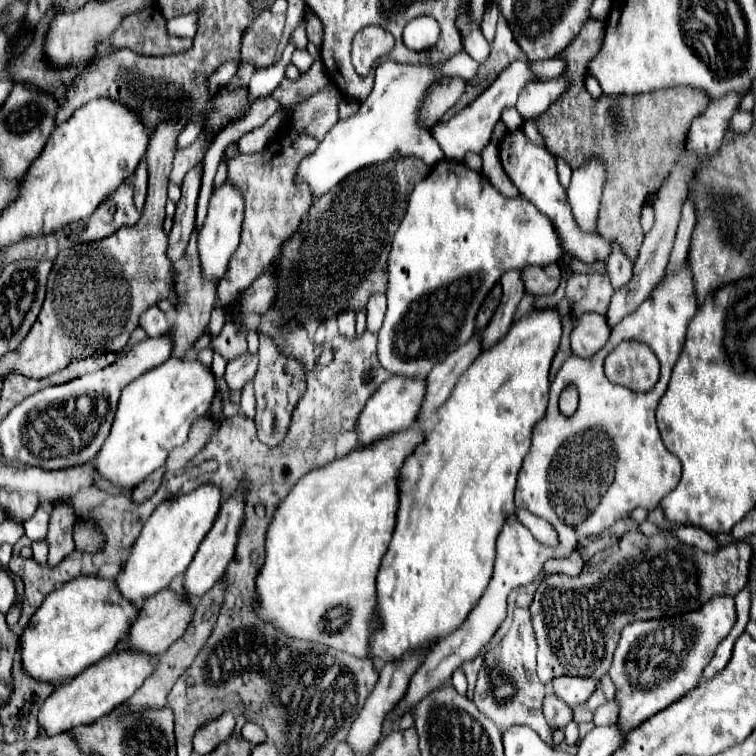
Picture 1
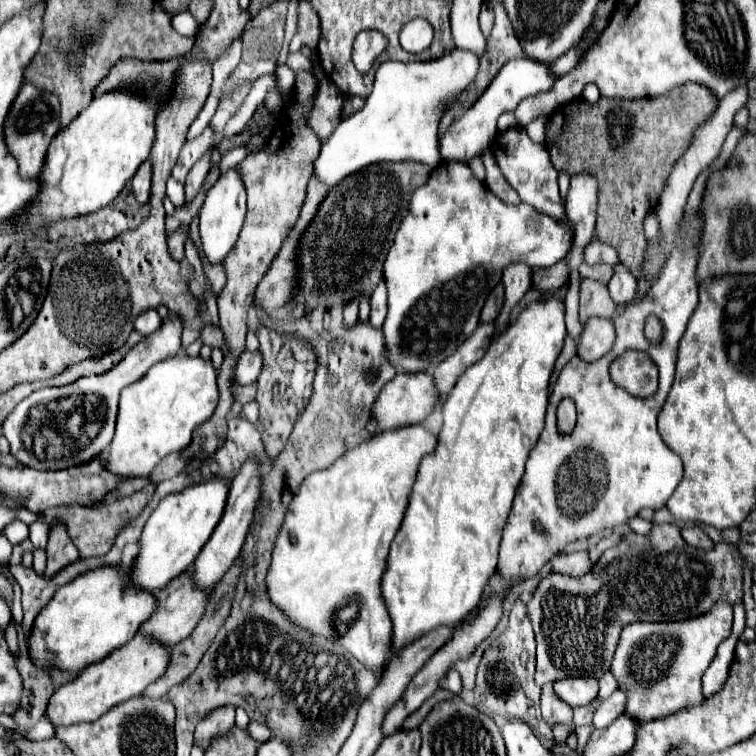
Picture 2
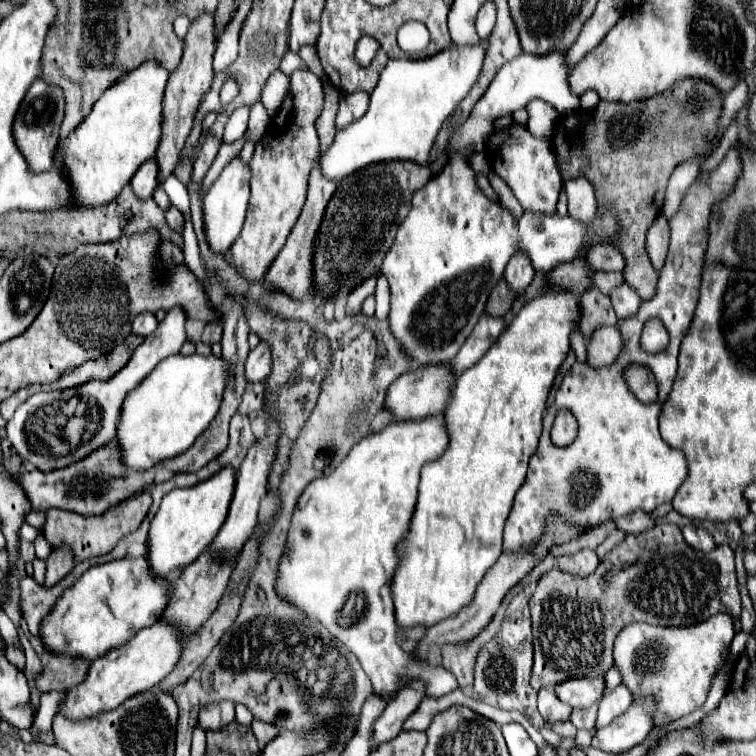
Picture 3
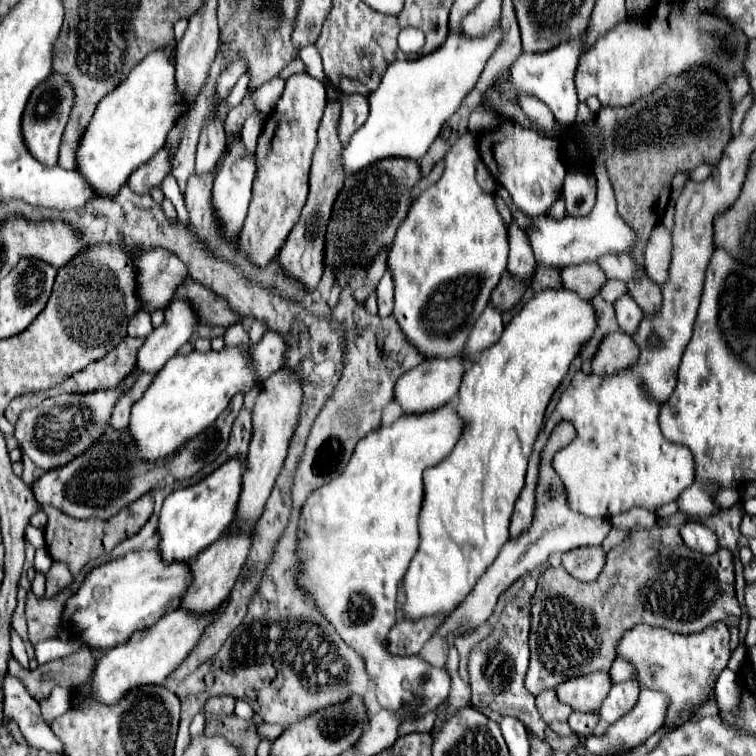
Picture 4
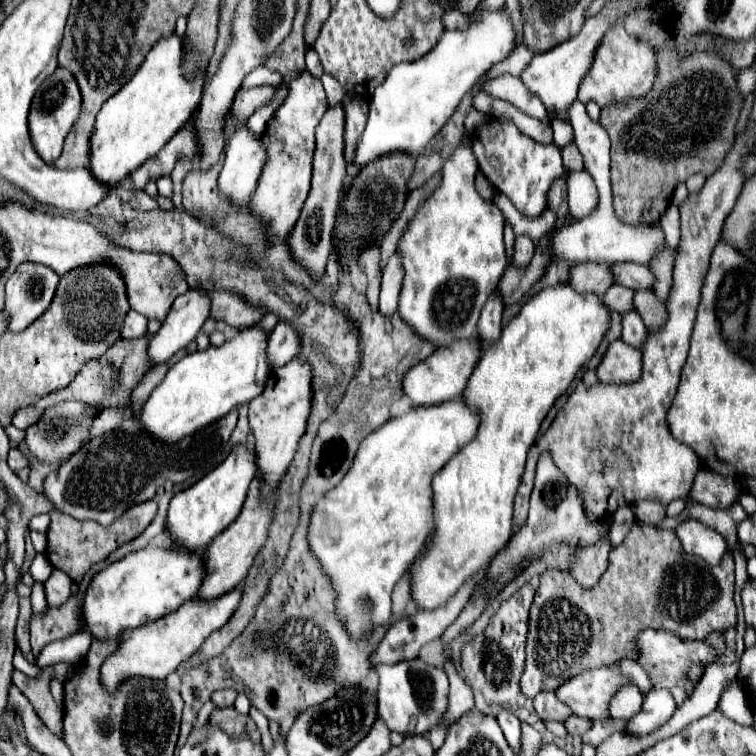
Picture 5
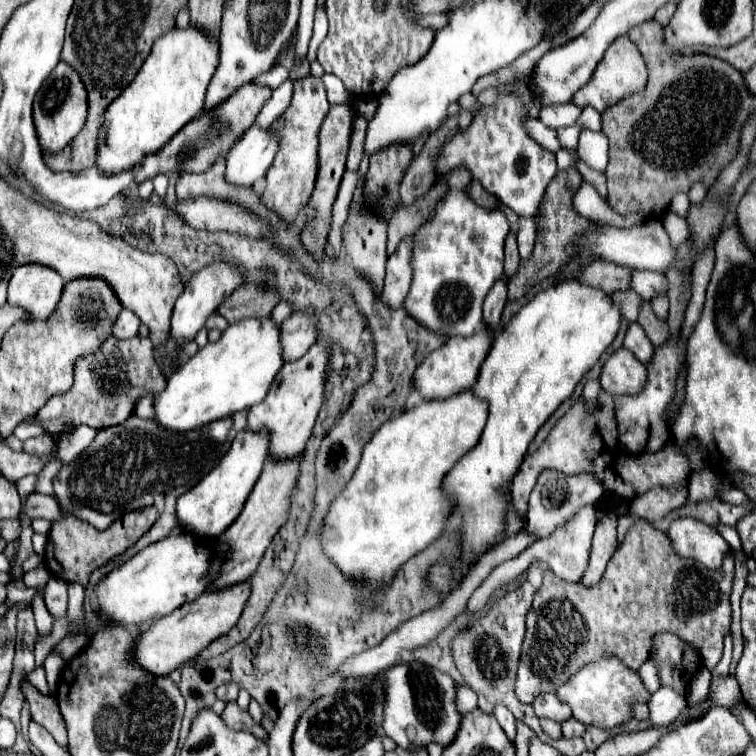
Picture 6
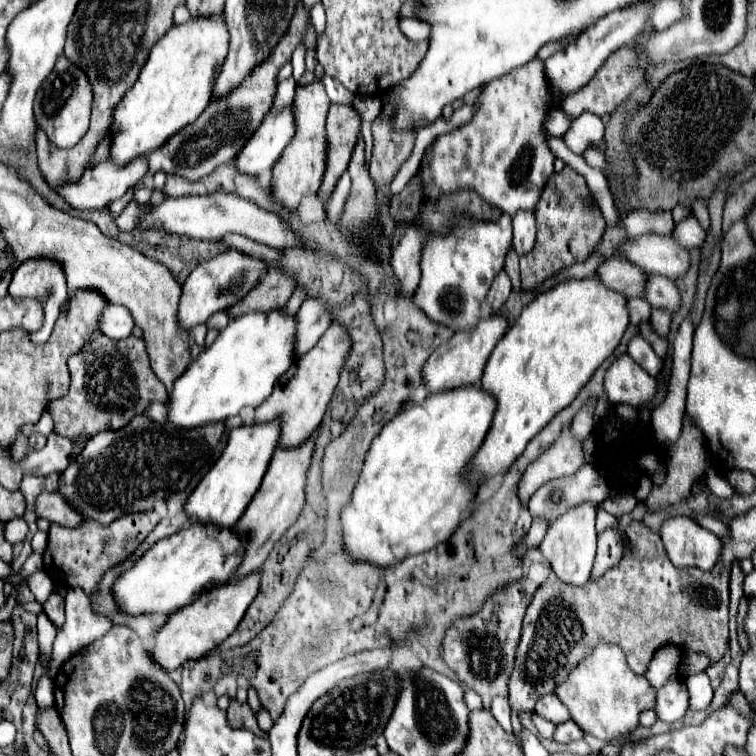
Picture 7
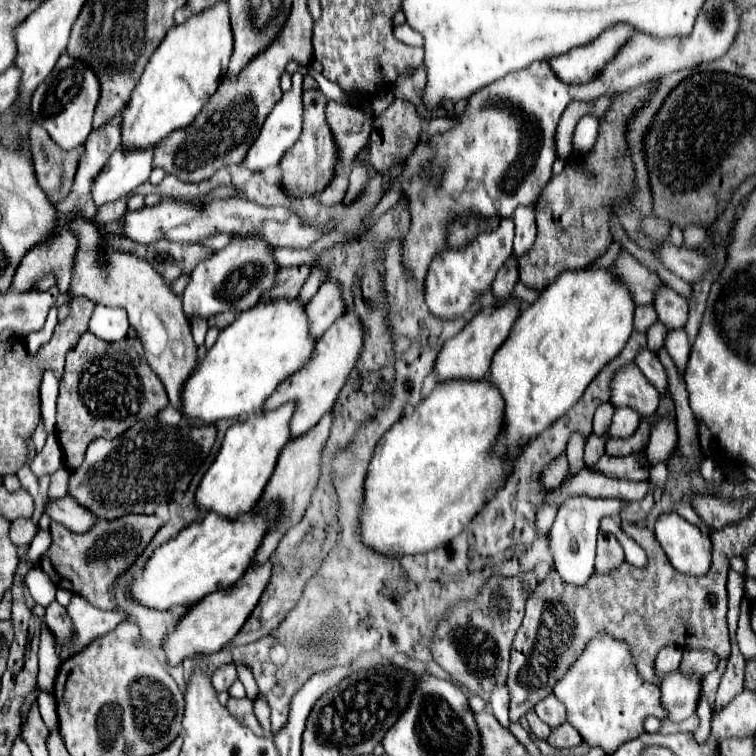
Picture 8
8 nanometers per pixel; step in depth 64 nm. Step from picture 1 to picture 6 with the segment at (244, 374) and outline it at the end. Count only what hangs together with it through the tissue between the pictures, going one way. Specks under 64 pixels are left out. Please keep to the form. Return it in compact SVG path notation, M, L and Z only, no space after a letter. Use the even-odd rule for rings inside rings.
M296 310L280 326L284 360L298 360L318 340L318 320L310 310Z

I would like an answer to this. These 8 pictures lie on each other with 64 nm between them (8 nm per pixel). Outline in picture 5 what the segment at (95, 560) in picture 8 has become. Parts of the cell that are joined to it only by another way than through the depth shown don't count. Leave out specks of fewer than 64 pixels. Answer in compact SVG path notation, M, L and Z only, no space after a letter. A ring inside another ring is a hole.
M150 500L150 502L144 502L144 504L138 504L138 506L132 506L128 508L120 518L116 518L108 528L106 526L100 526L92 520L76 520L64 512L58 512L58 510L52 510L50 512L50 528L48 528L48 546L46 546L46 558L48 562L66 572L72 582L82 582L84 574L90 570L90 566L94 566L96 562L108 558L116 548L120 548L122 544L134 540L136 536L140 536L144 532L144 528L154 520L158 512L158 504L156 500Z

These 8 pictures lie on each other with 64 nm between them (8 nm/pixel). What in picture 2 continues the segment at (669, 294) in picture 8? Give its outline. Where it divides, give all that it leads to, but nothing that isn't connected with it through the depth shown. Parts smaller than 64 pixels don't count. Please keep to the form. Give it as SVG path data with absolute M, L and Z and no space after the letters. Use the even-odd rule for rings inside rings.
M592 240L584 250L584 262L590 264L590 266L596 266L600 262L616 266L620 262L620 258L618 258L618 252L612 246L608 246L600 240Z

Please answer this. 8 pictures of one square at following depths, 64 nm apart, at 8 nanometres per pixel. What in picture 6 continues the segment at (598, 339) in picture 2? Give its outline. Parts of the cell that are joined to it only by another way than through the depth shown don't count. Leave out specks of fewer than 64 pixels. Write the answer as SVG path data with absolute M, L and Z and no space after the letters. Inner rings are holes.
M620 348L604 364L600 384L602 384L602 390L606 390L612 396L622 396L622 394L636 396L642 392L646 384L646 376L648 376L646 366L638 362L632 356L632 352L628 352L626 348Z

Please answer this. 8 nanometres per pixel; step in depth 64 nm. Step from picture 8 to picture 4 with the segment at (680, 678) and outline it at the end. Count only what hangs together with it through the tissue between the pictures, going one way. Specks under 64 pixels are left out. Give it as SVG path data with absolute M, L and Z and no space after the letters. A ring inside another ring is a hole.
M644 688L632 712L614 722L602 738L588 736L584 748L590 754L602 754L608 748L634 748L646 742L664 726L668 714L668 696L658 690Z

